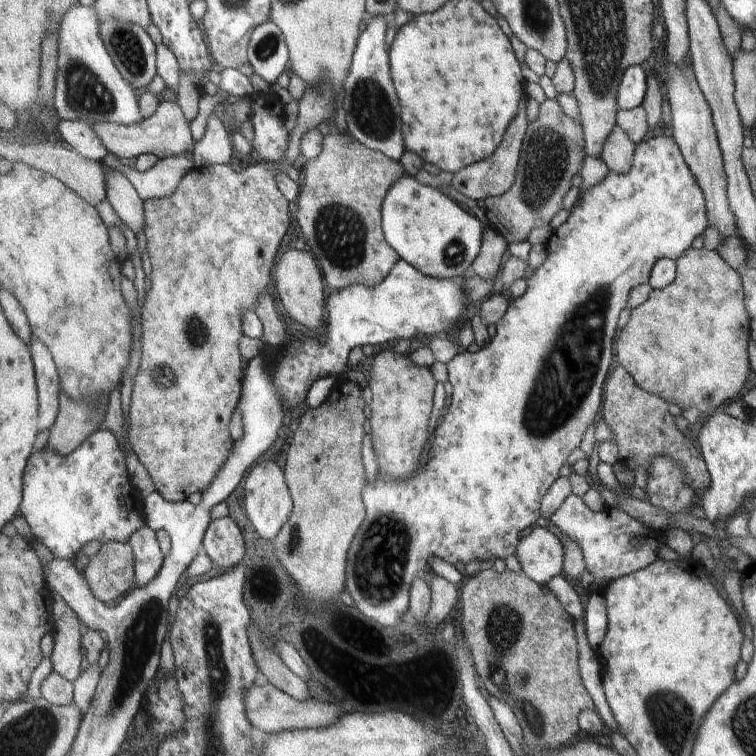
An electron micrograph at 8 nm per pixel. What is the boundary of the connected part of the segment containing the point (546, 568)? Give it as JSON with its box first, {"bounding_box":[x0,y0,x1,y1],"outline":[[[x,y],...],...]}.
{"bounding_box":[516,527,564,584],"outline":[[[534,527],[522,539],[516,554],[523,571],[538,584],[546,584],[562,574],[564,548],[558,538],[546,528]]]}

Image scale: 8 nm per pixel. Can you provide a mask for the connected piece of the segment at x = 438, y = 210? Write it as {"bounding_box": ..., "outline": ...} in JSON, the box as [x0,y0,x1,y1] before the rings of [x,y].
{"bounding_box":[383,175,488,279],"outline":[[[404,175],[388,191],[383,206],[383,227],[388,242],[410,264],[439,279],[465,278],[483,251],[488,225],[466,212],[439,188],[422,184],[418,177]]]}

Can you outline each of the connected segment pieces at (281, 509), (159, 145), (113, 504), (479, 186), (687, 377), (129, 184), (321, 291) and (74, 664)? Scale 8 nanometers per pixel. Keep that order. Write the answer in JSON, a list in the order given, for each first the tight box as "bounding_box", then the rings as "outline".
[{"bounding_box":[245,462,295,541],"outline":[[[258,462],[248,472],[245,490],[245,508],[251,522],[262,538],[274,541],[295,511],[295,497],[292,494],[287,473],[276,462],[262,462],[262,464]]]},{"bounding_box":[92,100,197,160],"outline":[[[164,100],[158,112],[149,119],[144,119],[140,124],[125,125],[120,123],[92,123],[97,133],[102,137],[111,153],[120,158],[140,158],[142,155],[153,154],[161,160],[182,155],[190,156],[194,152],[197,140],[191,129],[191,122],[186,118],[186,113],[176,101]]]},{"bounding_box":[21,430,147,560],"outline":[[[112,430],[95,432],[78,450],[64,456],[48,448],[35,451],[25,476],[25,499],[21,514],[31,527],[34,537],[48,545],[55,557],[77,560],[79,552],[90,542],[128,543],[147,524],[145,499],[132,483],[125,450]]]},{"bounding_box":[453,97,529,202],"outline":[[[525,97],[524,102],[522,102],[520,114],[515,122],[512,123],[512,126],[510,127],[504,142],[500,145],[499,150],[496,151],[490,158],[455,173],[453,185],[462,194],[480,202],[480,200],[486,201],[492,197],[502,196],[512,190],[512,187],[517,181],[520,162],[522,162],[521,154],[524,146],[524,135],[527,132],[528,124],[525,113],[528,100],[529,98]]]},{"bounding_box":[616,248,752,413],"outline":[[[688,248],[682,256],[676,260],[677,275],[672,284],[669,284],[663,289],[652,289],[648,299],[641,305],[631,310],[630,318],[625,328],[623,327],[618,332],[618,340],[616,340],[616,356],[618,362],[627,370],[636,384],[643,388],[646,392],[658,395],[667,404],[673,403],[679,406],[683,411],[686,408],[697,408],[700,413],[708,412],[718,408],[722,402],[734,398],[744,386],[746,378],[752,370],[748,359],[748,341],[751,340],[751,328],[748,311],[744,306],[744,293],[741,275],[736,271],[716,252],[716,250]]]},{"bounding_box":[106,164,147,232],"outline":[[[106,164],[107,196],[119,218],[133,232],[147,227],[146,201],[140,196],[130,177],[120,169]]]},{"bounding_box":[275,248,326,330],"outline":[[[295,248],[286,251],[275,266],[277,289],[285,308],[295,320],[312,330],[320,330],[326,316],[326,278],[320,265],[310,251]]]},{"bounding_box":[51,590,83,682],"outline":[[[56,590],[51,591],[55,612],[53,670],[76,682],[82,675],[83,622],[71,604]]]}]

